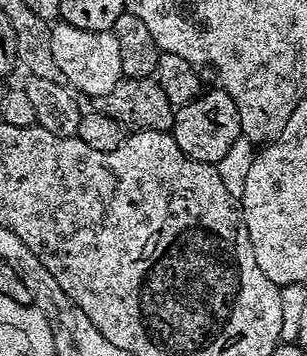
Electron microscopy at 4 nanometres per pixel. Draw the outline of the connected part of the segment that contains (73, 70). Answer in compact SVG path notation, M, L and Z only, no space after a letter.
M62 19L51 25L51 42L53 43L53 63L61 67L63 81L76 94L84 93L87 97L102 99L117 87L124 76L121 71L121 51L117 39L111 31L87 31L70 25Z

